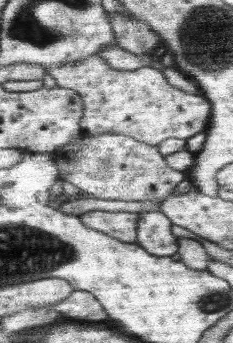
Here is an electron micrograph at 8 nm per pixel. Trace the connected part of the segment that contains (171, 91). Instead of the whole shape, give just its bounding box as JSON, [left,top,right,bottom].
[46,55,211,147]

